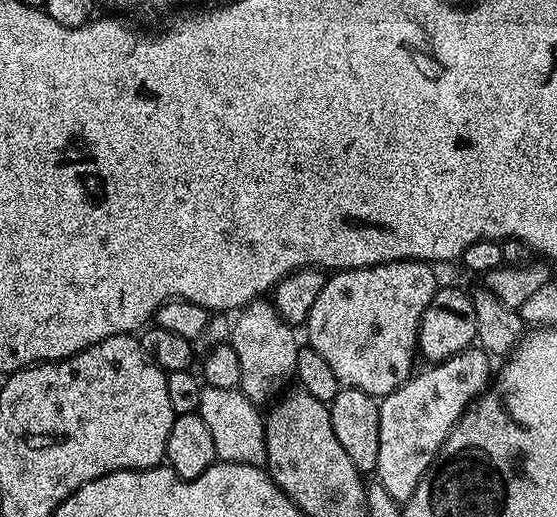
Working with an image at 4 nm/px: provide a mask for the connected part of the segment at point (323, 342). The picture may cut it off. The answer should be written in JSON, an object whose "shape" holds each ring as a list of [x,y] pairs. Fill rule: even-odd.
{"shape":[[[392,261],[362,269],[343,269],[326,276],[323,291],[319,291],[303,329],[309,332],[308,348],[323,355],[331,371],[335,371],[335,379],[339,379],[344,388],[358,389],[380,399],[413,376],[421,316],[438,291],[433,268],[432,264],[423,261]]]}

